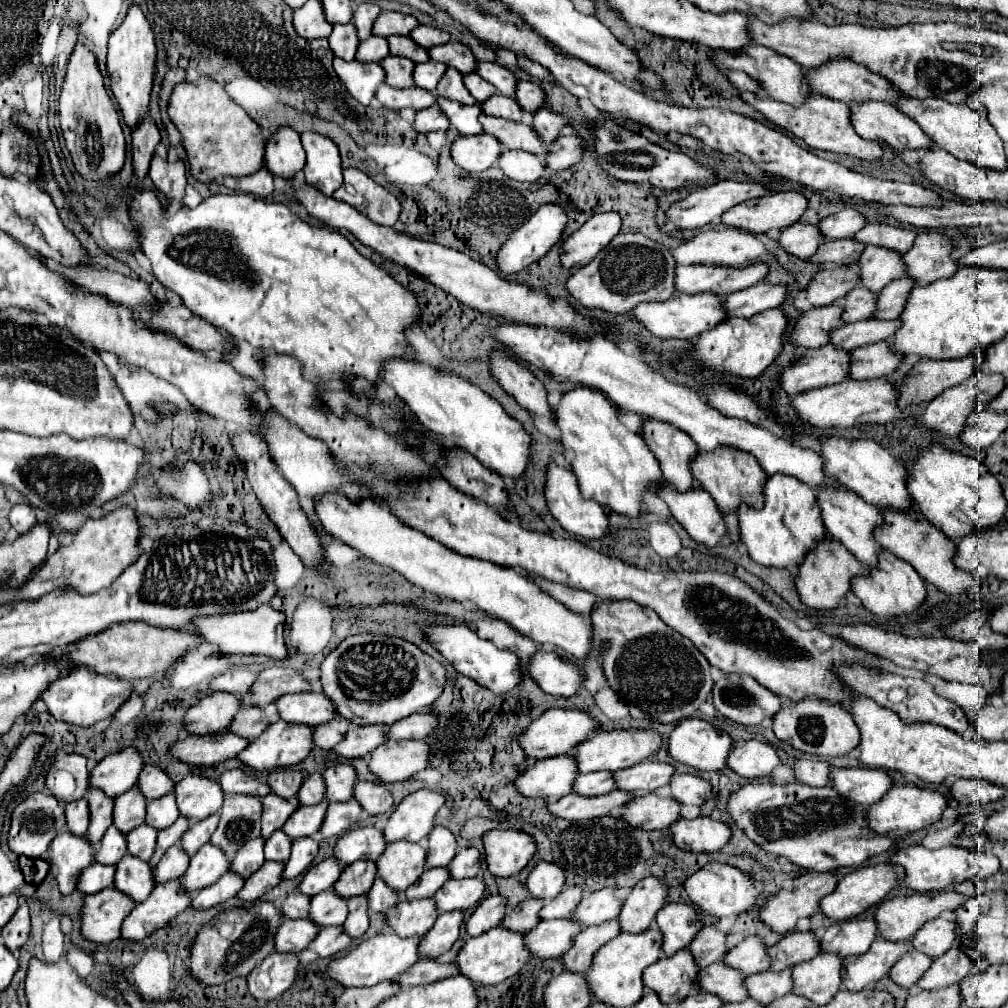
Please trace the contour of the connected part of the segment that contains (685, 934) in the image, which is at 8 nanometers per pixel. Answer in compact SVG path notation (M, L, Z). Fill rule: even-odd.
M666 903L656 915L656 925L664 933L662 949L668 957L688 947L696 933L700 933L700 929L704 927L698 911L692 905L678 903Z

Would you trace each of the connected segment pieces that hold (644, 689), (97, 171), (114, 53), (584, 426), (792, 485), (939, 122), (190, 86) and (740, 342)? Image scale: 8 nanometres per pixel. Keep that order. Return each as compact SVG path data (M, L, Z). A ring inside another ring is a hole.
M600 601L590 613L590 621L592 637L610 643L608 653L600 655L608 685L628 705L634 719L650 717L660 723L680 721L692 717L700 703L708 699L714 685L710 663L692 641L674 629L668 629L652 609L632 601Z
M82 41L76 43L68 61L66 81L62 85L58 101L58 119L66 139L66 147L70 149L76 171L82 177L98 181L112 177L116 171L122 169L126 159L126 141L120 115L112 103L112 97L108 95L96 55Z
M132 5L122 25L110 33L106 69L110 73L112 95L122 111L124 121L128 123L128 127L136 127L138 119L148 113L148 101L156 77L156 37L140 5Z
M576 387L562 393L560 403L552 407L556 427L560 429L560 445L572 451L570 471L576 475L580 493L618 513L636 517L640 513L640 495L664 481L656 457L650 453L638 433L626 429L616 415L616 407L604 393L590 387Z
M776 473L766 479L762 509L738 509L736 513L740 541L748 555L760 565L788 567L790 573L796 573L796 567L802 563L806 551L826 533L814 491L796 477L784 473Z
M904 93L904 101L900 101L900 105L896 105L896 109L906 113L908 117L912 117L920 125L920 129L924 129L924 133L928 133L928 137L932 137L936 141L936 145L940 149L952 153L954 157L972 161L980 167L1006 169L1006 153L1004 153L1004 147L1002 147L1002 141L1000 141L996 129L988 123L986 115L972 111L966 103L952 105L948 101L940 101L934 97L916 99L916 97L908 97Z
M202 75L196 81L182 81L174 87L168 107L170 119L182 133L182 143L188 153L190 171L200 181L212 181L220 175L252 175L264 167L262 127L228 97L222 83Z
M768 309L764 313L756 313L756 317L750 319L730 317L728 321L716 325L716 329L710 329L696 339L694 363L708 365L718 373L734 373L738 377L758 377L782 353L784 339L786 339L786 315L782 309Z

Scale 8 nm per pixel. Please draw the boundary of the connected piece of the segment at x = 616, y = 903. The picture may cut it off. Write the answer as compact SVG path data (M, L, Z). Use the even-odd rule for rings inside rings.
M604 887L600 891L594 891L592 895L584 897L576 911L572 913L574 919L588 925L598 925L608 919L616 919L620 913L622 901L616 897L616 887Z

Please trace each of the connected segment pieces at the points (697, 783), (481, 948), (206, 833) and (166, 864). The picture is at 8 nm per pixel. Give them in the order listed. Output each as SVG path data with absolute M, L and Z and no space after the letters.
M674 775L670 781L672 797L678 799L681 805L681 815L686 819L695 819L701 815L701 806L706 803L712 785L698 775Z
M498 925L478 937L470 937L458 953L456 963L460 965L460 973L470 977L476 985L496 985L516 975L528 963L528 959L530 953L528 949L524 949L524 935Z
M210 815L210 817L206 817L204 821L196 821L196 823L188 829L188 833L184 833L184 837L182 837L182 847L184 847L190 855L194 855L204 843L210 841L212 833L216 831L218 819L220 819L220 815Z
M180 843L172 845L164 857L160 859L156 871L154 871L154 879L156 883L164 883L164 881L170 881L170 879L180 879L184 869L188 869L188 853L184 853L184 849L180 849Z

